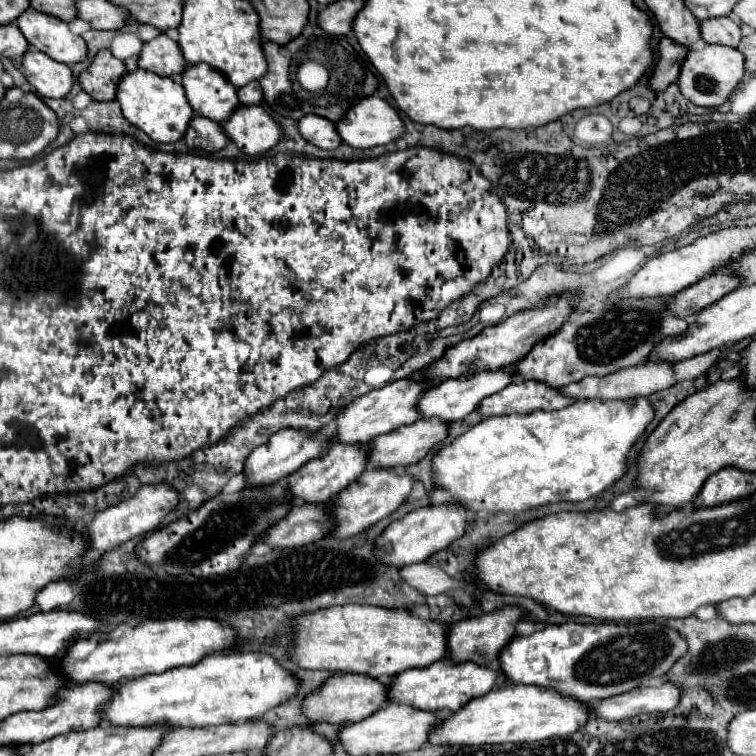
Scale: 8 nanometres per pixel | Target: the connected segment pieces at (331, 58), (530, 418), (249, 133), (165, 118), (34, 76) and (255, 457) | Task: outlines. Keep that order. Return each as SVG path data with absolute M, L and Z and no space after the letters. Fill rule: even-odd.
M299 35L295 41L291 41L287 45L277 45L273 41L265 41L263 51L265 51L265 57L269 63L269 71L265 77L261 77L259 83L261 83L267 105L283 117L301 119L301 117L313 113L313 115L327 117L335 123L345 117L345 113L347 113L347 109L351 109L351 105L355 105L357 101L361 101L365 97L371 97L379 87L379 81L377 81L377 75L375 75L371 63L365 57L353 53L343 37L323 35L317 39L317 37ZM305 61L317 61L317 63L325 65L325 69L329 71L329 85L325 89L313 93L313 91L307 91L301 87L301 83L297 79L297 69Z
M645 397L625 401L577 401L557 411L487 417L435 453L431 461L431 479L435 489L451 495L451 503L473 513L523 513L561 501L587 501L625 473L627 451L651 419L653 409Z
M239 105L223 129L247 155L263 155L283 139L281 125L261 105Z
M145 69L127 73L117 87L117 101L121 103L123 115L139 129L143 129L157 143L173 143L185 137L187 125L193 119L193 107L185 97L181 83L155 75Z
M35 49L23 55L23 73L27 81L43 97L67 97L73 87L73 71L69 65L59 63Z
M283 429L275 433L267 445L261 445L251 451L251 455L245 461L243 473L249 477L247 487L263 487L263 485L273 485L275 481L285 479L289 473L295 473L299 465L305 465L311 457L319 457L327 449L323 449L323 441L327 439L309 439L311 433L297 431L297 429Z

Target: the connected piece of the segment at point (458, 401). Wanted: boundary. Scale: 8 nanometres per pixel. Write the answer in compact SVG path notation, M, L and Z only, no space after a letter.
M499 369L499 371L483 371L483 373L477 373L477 375L467 375L467 377L457 377L457 379L449 379L449 381L443 381L427 391L421 393L419 401L417 401L417 411L421 413L421 417L425 419L431 419L431 417L439 417L443 419L445 423L453 423L457 419L463 419L467 417L475 407L477 403L487 397L487 395L493 395L497 393L499 389L503 389L507 383L511 383L513 377L511 373Z

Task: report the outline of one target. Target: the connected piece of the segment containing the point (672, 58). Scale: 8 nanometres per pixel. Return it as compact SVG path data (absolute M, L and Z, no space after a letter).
M663 37L659 43L659 55L661 57L659 57L655 73L649 81L651 89L661 91L661 89L669 87L671 83L675 83L679 79L681 65L683 65L687 53L689 53L689 47L675 43L675 41L669 41L669 37Z

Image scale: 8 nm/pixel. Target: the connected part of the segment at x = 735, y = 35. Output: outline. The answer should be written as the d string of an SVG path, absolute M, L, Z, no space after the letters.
M711 17L701 21L701 33L707 43L737 47L741 41L741 27L731 17Z

